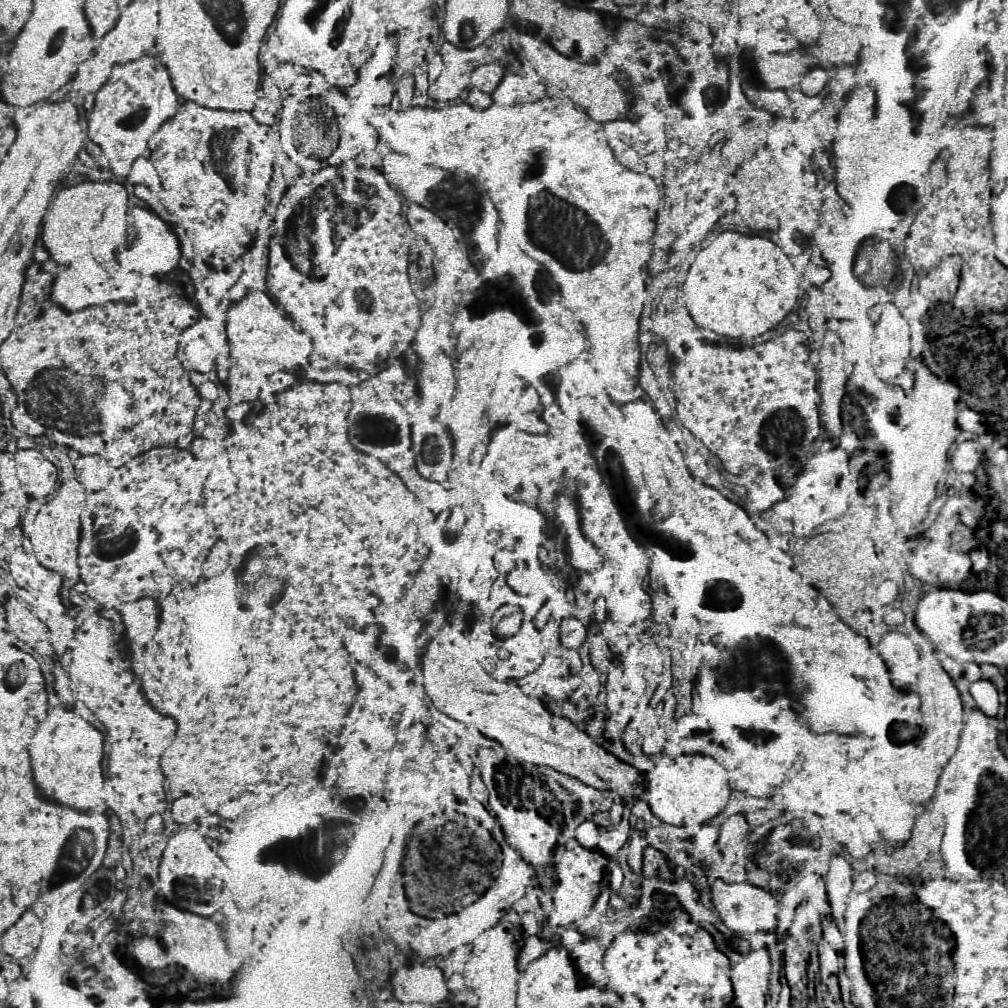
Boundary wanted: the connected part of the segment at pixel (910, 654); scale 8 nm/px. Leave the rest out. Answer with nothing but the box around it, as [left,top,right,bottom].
[870,632,918,690]

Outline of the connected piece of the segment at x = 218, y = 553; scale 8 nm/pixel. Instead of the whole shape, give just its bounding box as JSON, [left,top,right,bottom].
[202,540,228,578]

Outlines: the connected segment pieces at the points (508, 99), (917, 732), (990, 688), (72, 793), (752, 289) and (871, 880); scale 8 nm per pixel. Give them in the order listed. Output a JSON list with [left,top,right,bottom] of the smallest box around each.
[[492,72,546,104],[886,722,924,744],[968,680,998,716],[28,706,102,812],[682,230,798,338],[854,872,876,892]]

